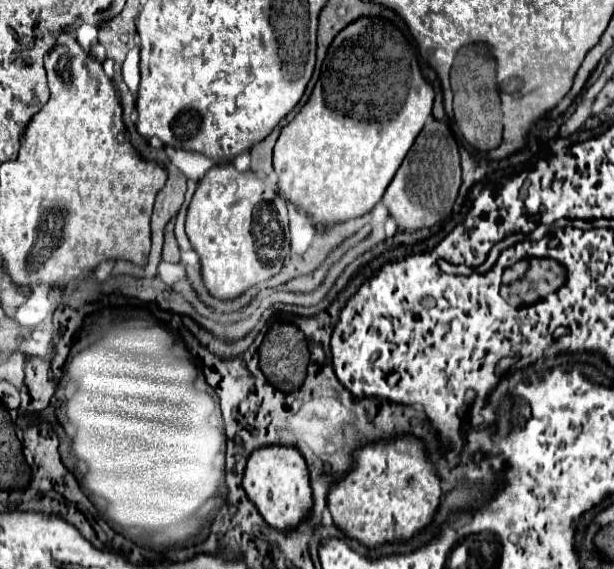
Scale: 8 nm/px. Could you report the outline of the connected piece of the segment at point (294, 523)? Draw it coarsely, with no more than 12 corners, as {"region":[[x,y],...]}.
{"region":[[295,447],[251,453],[243,489],[265,523],[289,533],[313,493]]}

